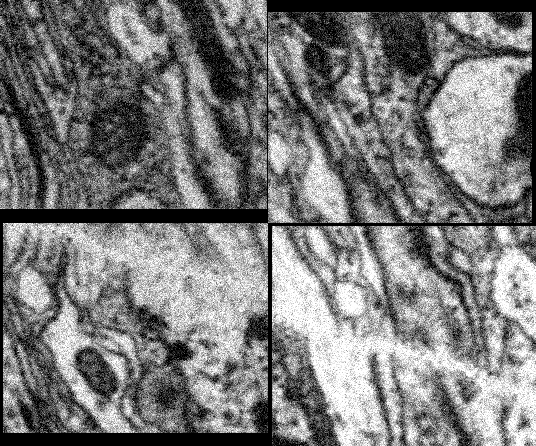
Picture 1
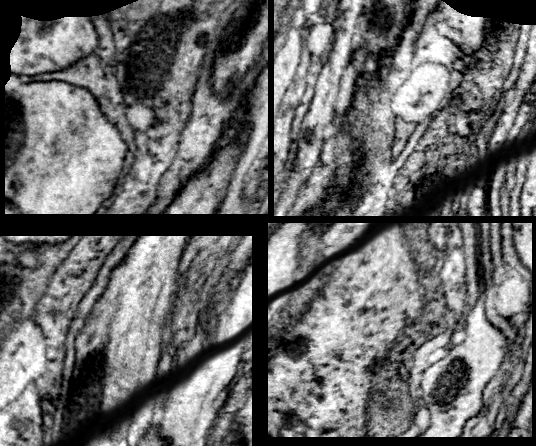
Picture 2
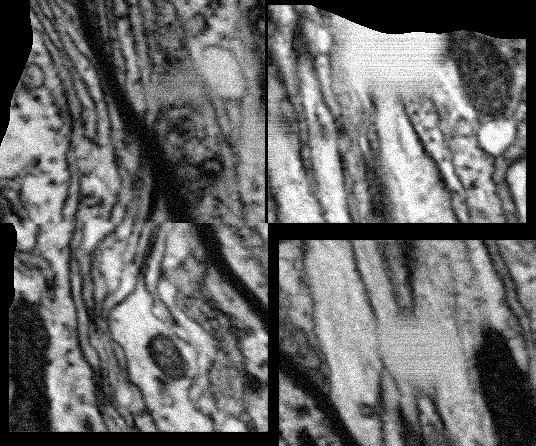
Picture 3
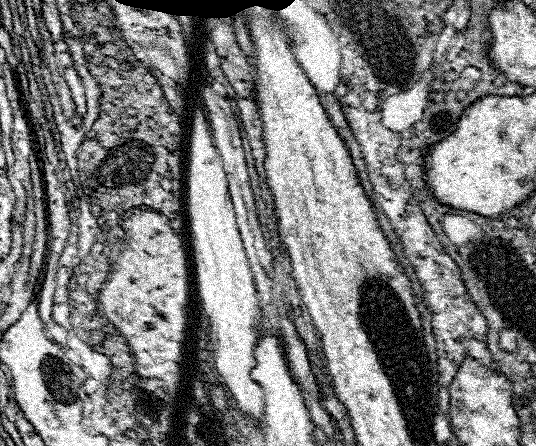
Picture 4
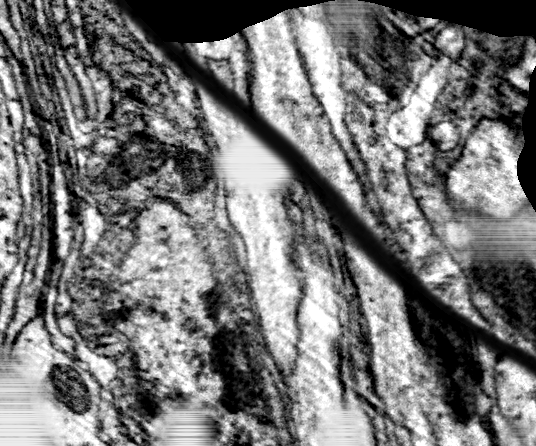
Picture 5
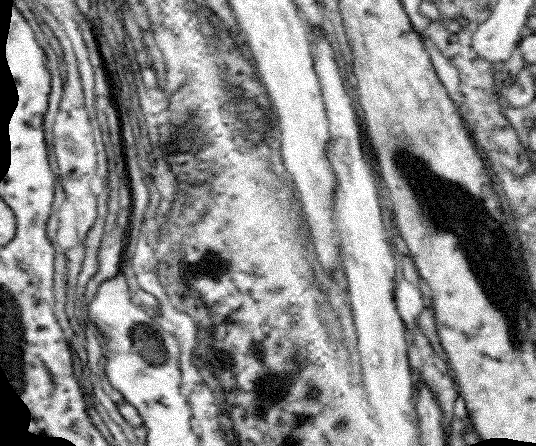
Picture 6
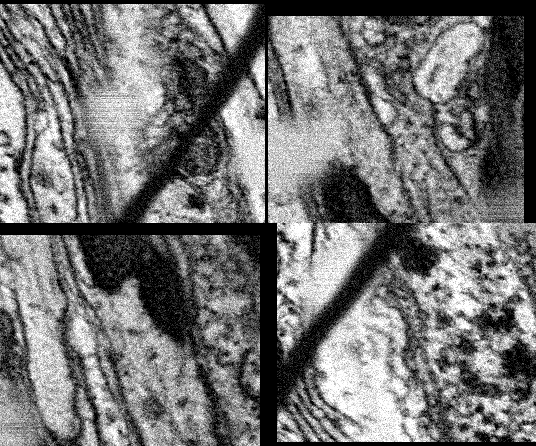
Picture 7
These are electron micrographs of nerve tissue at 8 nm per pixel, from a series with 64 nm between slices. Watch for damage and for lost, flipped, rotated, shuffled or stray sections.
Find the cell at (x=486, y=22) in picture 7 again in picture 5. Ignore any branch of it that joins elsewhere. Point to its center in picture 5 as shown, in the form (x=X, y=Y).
(x=452, y=41)

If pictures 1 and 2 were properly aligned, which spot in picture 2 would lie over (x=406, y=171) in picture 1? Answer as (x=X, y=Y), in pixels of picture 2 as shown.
(x=145, y=200)

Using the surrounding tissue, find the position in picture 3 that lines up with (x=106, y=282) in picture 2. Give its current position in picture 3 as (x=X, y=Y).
(x=502, y=299)

